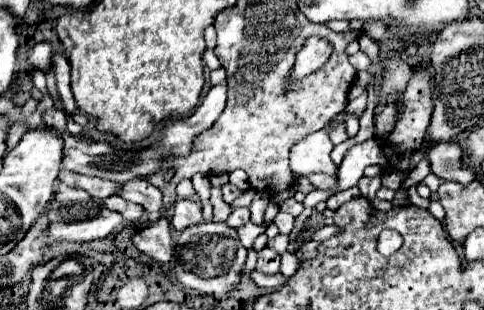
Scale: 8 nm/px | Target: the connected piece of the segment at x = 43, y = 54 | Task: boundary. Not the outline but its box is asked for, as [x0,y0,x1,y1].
[28,42,52,70]

